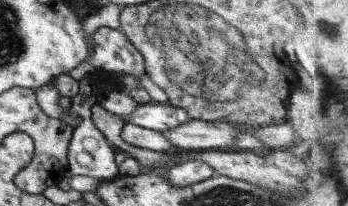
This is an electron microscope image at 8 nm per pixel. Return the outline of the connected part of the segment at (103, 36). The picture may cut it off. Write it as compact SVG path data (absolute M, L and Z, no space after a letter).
M100 27L93 35L95 53L90 57L90 65L107 72L136 76L145 75L145 62L133 43L120 31L110 27Z

